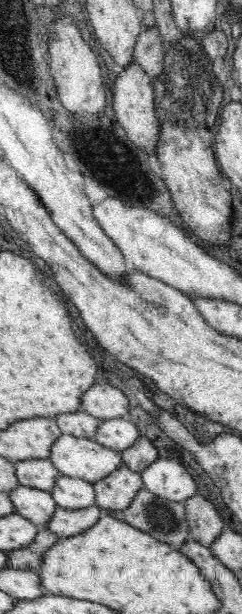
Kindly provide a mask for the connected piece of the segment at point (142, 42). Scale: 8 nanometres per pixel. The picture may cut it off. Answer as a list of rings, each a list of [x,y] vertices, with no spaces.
[[[154,23],[154,27],[143,27],[138,35],[138,41],[134,47],[133,57],[135,62],[151,77],[153,82],[164,67],[163,39],[159,28]]]

